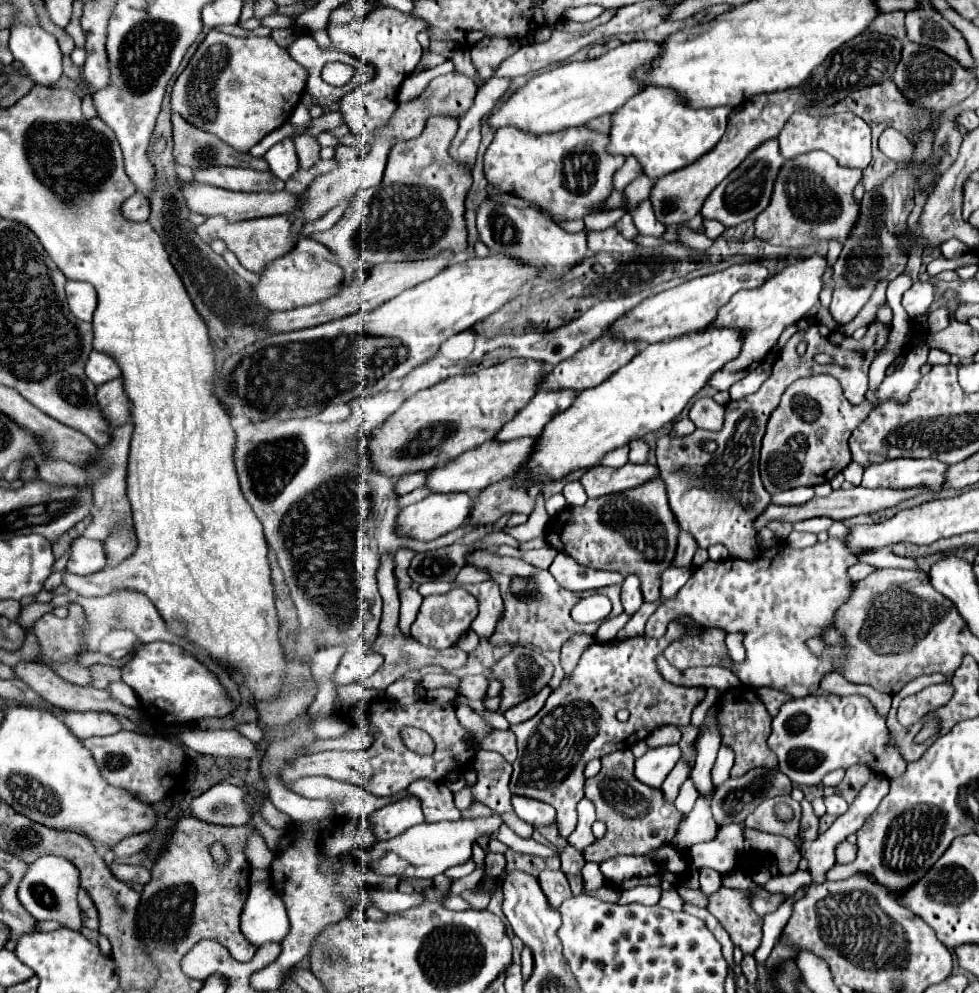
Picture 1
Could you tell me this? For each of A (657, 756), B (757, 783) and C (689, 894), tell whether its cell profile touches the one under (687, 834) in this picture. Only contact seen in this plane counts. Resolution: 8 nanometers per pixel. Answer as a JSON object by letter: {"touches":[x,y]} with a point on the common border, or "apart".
{"A":"apart","B":{"touches":[710,807]},"C":"apart"}

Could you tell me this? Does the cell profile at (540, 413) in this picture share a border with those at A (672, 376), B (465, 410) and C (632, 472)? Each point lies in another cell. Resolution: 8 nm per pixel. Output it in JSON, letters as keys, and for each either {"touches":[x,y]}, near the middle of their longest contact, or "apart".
{"A":{"touches":[558,414]},"B":{"touches":[515,416]},"C":"apart"}

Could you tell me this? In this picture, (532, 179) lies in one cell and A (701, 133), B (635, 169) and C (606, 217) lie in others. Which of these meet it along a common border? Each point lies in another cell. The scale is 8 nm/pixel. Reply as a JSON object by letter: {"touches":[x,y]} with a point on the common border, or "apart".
{"A":{"touches":[612,152]},"B":{"touches":[615,173]},"C":{"touches":[592,212]}}

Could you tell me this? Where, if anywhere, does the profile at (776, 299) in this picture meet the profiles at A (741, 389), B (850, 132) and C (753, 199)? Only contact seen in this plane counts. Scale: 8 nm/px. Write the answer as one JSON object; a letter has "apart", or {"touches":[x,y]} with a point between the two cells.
{"A":{"touches":[747,374]},"B":"apart","C":"apart"}

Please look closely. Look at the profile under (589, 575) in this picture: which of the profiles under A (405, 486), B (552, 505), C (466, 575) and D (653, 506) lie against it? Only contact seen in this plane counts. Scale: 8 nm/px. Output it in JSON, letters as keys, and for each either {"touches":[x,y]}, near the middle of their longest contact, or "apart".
{"A":"apart","B":"apart","C":"apart","D":{"touches":[589,567]}}

